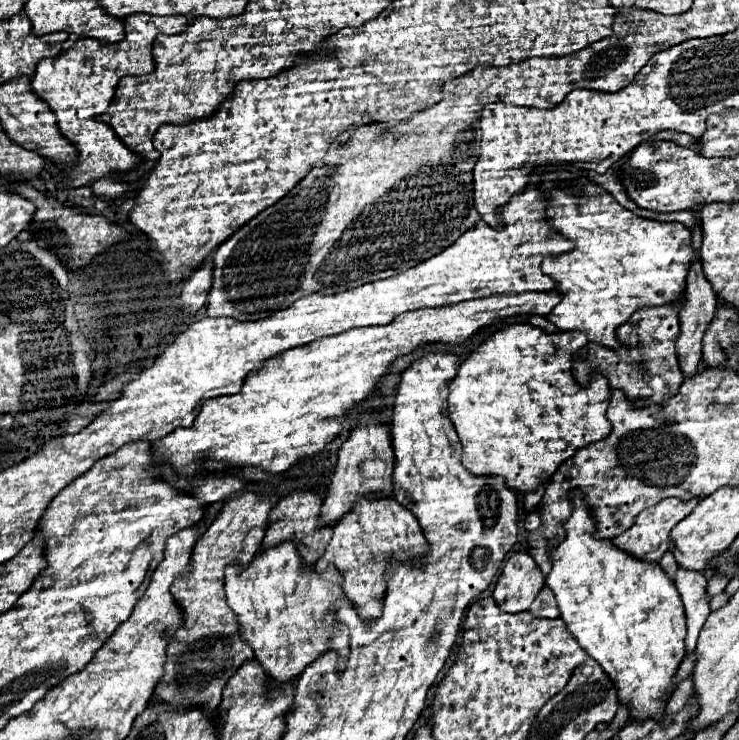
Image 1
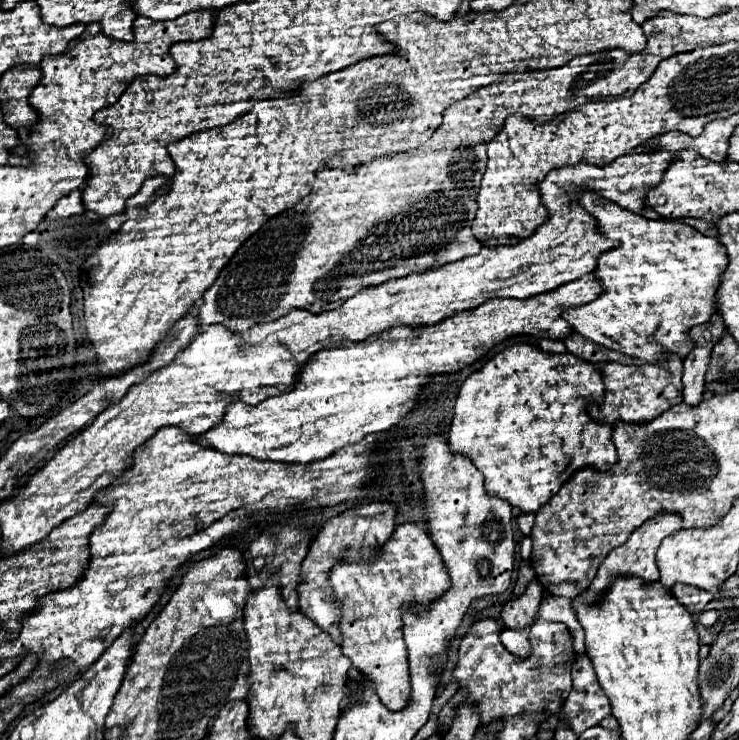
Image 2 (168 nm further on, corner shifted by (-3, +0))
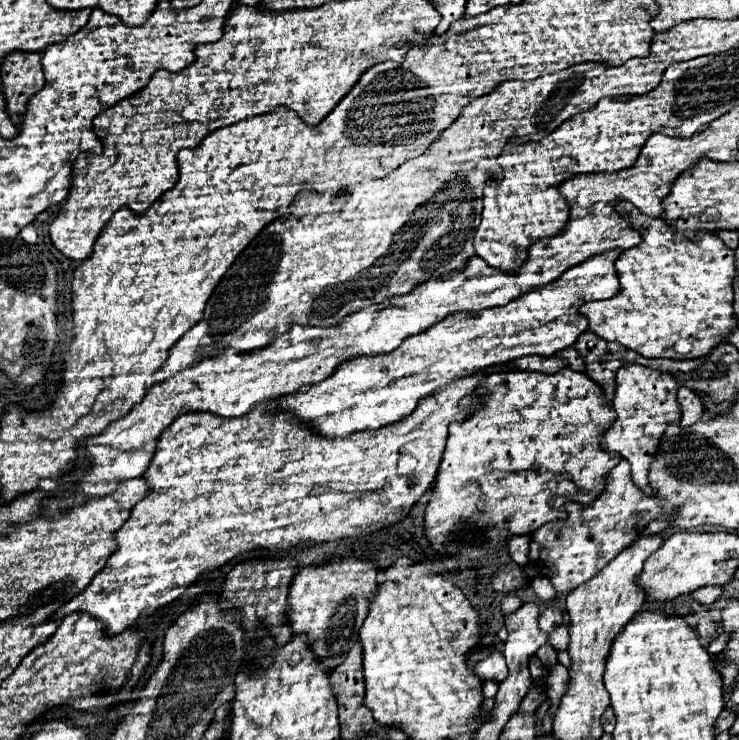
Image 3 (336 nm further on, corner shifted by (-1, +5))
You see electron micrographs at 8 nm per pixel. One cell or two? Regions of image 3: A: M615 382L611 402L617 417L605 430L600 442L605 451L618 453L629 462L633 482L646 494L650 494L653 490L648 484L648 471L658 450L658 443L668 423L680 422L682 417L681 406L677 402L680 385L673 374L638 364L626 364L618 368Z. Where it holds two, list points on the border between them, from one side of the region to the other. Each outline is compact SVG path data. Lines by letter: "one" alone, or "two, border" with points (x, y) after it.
A: one

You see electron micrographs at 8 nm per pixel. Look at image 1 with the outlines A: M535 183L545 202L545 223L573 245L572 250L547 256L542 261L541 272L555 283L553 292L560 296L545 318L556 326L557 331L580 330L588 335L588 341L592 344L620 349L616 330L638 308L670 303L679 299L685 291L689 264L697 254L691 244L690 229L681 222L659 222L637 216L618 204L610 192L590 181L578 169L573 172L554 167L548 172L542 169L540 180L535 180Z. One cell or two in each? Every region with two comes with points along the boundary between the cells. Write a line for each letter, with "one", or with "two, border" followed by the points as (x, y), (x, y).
A: one

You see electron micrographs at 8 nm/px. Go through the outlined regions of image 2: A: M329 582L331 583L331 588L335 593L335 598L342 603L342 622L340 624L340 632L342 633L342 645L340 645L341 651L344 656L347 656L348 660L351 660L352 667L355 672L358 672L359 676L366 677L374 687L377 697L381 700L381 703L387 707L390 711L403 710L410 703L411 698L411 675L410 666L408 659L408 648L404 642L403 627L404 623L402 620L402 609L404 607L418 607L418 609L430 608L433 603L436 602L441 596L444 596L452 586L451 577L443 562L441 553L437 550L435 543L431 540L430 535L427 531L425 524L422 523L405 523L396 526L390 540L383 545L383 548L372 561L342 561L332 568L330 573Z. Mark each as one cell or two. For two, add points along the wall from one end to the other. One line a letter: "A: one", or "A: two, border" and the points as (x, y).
A: one

